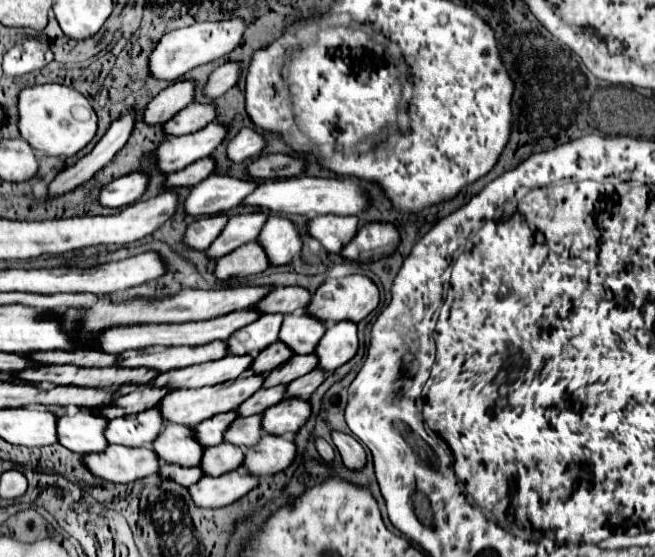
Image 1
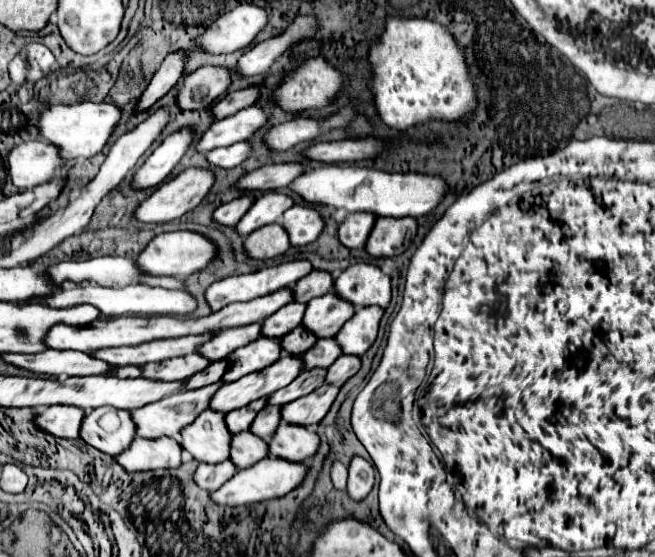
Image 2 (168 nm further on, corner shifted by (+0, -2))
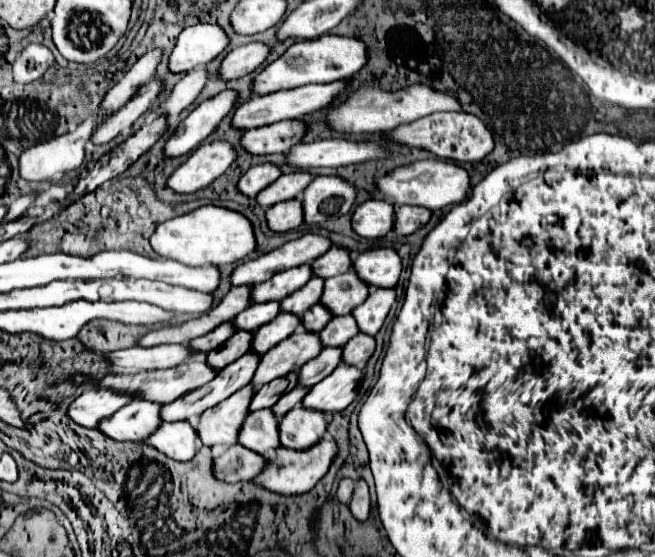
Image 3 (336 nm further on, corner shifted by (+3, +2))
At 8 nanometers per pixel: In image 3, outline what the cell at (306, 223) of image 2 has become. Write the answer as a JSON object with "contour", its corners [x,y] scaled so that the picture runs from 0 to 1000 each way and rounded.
{"contour":[[[487,314],[472,329],[463,346],[466,400],[496,400],[508,382],[511,390],[530,386],[545,357],[545,336],[518,314]]]}

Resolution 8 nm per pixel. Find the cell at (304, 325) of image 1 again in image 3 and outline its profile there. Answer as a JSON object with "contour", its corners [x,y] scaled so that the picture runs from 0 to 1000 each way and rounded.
{"contour":[[[521,490],[515,497],[505,497],[496,504],[496,522],[490,533],[490,544],[508,562],[508,566],[530,566],[536,562],[557,533],[563,530],[563,512],[539,490]]]}

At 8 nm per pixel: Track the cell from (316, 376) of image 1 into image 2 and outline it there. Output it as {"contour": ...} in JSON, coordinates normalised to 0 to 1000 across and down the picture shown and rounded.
{"contour":[[[519,637],[504,659],[501,659],[501,670],[495,677],[495,688],[504,688],[504,691],[525,691],[544,666],[550,662],[550,645],[540,641],[540,637]]]}

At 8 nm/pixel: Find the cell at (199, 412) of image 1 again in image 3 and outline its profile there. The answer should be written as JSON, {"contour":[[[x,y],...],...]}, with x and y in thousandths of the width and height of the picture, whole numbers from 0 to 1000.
{"contour":[[[456,587],[453,598],[447,598],[447,605],[429,612],[429,619],[420,619],[417,627],[411,627],[411,634],[405,634],[383,688],[398,695],[423,677],[453,666],[490,630],[493,619],[487,598],[472,598],[463,587]]]}

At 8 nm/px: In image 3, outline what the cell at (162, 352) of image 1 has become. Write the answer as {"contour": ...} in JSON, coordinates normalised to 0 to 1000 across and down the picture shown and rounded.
{"contour":[[[405,540],[405,544],[392,544],[392,548],[380,548],[377,555],[371,555],[356,576],[359,576],[359,591],[374,591],[374,594],[392,594],[398,583],[417,576],[429,558],[429,544],[426,540]]]}

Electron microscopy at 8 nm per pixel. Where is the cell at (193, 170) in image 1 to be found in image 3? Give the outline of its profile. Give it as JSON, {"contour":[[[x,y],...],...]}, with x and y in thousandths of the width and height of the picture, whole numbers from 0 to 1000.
{"contour":[[[460,214],[426,217],[420,224],[380,232],[371,242],[368,260],[386,278],[429,275],[429,271],[441,271],[447,260],[453,260],[460,253],[460,246],[466,242],[466,235],[469,235],[469,221]]]}

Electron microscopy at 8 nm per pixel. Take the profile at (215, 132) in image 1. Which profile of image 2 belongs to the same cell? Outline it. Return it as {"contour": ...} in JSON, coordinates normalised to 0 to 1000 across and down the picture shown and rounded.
{"contour":[[[382,189],[363,203],[339,214],[339,217],[324,221],[315,232],[315,239],[302,250],[299,271],[318,275],[333,264],[348,264],[348,260],[376,253],[385,239],[391,239],[406,221],[412,196],[415,192],[409,192],[409,189],[403,189],[403,192]]]}

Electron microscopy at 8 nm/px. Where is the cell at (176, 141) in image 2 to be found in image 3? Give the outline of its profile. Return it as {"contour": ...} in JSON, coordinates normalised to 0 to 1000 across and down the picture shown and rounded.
{"contour":[[[344,160],[328,174],[301,189],[292,199],[292,206],[270,228],[264,246],[255,253],[252,278],[273,282],[304,264],[304,257],[310,257],[328,235],[337,214],[356,199],[362,174],[365,167],[359,160]]]}

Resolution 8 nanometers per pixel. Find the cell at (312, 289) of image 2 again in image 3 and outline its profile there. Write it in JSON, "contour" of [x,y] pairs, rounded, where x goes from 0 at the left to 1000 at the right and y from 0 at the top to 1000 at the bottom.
{"contour":[[[508,440],[499,454],[493,454],[490,461],[484,461],[484,469],[475,472],[478,494],[493,497],[493,501],[530,490],[536,483],[536,476],[539,476],[536,451],[530,443],[518,443],[518,440]]]}

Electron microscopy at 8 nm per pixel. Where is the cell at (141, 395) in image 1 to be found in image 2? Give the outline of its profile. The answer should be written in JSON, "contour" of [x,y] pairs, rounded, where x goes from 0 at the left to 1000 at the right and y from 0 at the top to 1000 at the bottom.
{"contour":[[[330,648],[330,652],[321,652],[311,666],[293,673],[290,680],[281,684],[281,698],[305,698],[305,695],[315,695],[315,691],[324,691],[324,688],[333,688],[336,677],[342,673],[345,666],[345,648]]]}

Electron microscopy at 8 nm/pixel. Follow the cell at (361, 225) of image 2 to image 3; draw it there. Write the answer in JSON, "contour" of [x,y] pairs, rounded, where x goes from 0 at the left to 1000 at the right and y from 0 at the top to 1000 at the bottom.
{"contour":[[[563,357],[542,375],[539,411],[560,429],[585,425],[600,415],[600,382],[603,368],[582,357]]]}

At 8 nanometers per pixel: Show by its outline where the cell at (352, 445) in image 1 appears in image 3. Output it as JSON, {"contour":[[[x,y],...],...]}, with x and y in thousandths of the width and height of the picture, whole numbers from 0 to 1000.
{"contour":[[[548,864],[545,867],[545,878],[539,885],[539,896],[533,903],[533,914],[539,921],[539,928],[545,935],[560,935],[563,932],[563,917],[566,917],[566,907],[563,907],[563,878],[560,878],[560,867],[557,864]]]}

